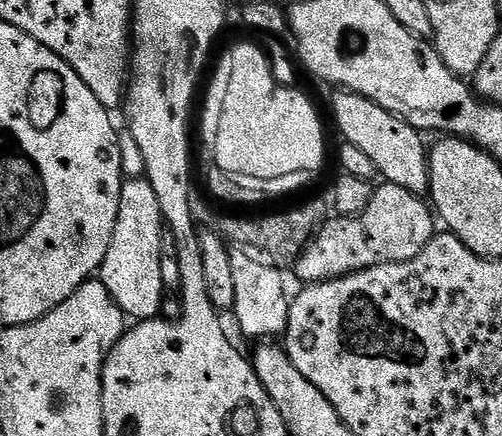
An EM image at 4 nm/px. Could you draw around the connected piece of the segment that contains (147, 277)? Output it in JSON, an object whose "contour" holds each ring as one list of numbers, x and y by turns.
{"contour":[[146,177,126,179,118,202,117,222,109,250,99,269,99,280,109,289,114,302,132,321,158,317,166,286,161,278,161,233,165,223,152,184]]}

